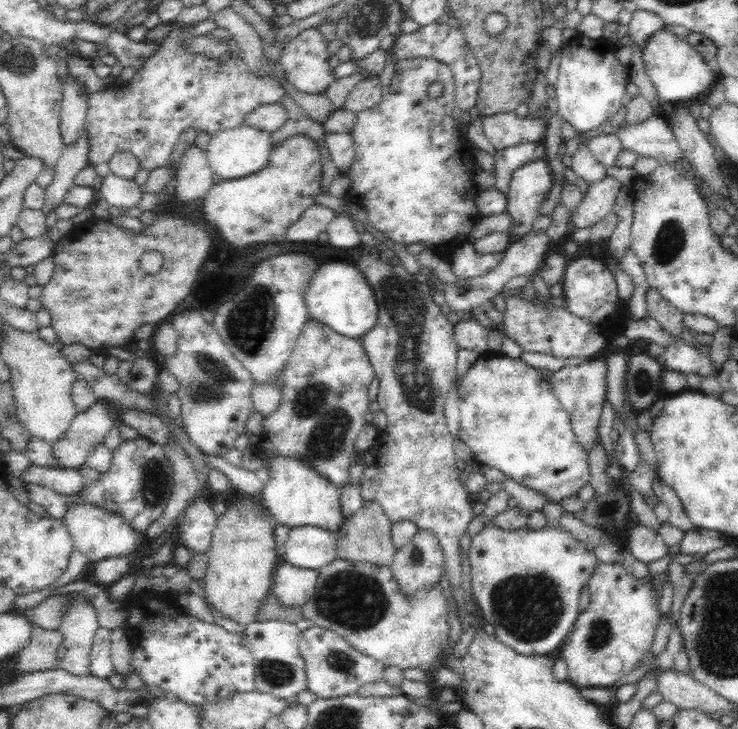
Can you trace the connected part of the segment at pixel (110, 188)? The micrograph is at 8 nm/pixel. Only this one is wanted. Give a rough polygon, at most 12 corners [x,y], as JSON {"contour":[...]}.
{"contour":[[110,172],[97,193],[126,210],[140,202],[143,191],[134,179]]}

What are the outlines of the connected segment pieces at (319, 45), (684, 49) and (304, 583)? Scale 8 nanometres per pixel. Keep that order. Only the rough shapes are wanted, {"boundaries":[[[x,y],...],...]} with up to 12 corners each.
{"boundaries":[[[307,28],[287,42],[278,72],[306,94],[335,80],[328,41]],[[666,25],[641,51],[660,102],[708,94],[719,78]],[[279,561],[270,592],[301,607],[312,598],[317,570]]]}

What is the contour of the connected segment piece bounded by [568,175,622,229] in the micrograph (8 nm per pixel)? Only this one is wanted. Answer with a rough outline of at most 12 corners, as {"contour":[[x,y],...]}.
{"contour":[[589,183],[569,217],[570,229],[589,228],[612,212],[622,185]]}

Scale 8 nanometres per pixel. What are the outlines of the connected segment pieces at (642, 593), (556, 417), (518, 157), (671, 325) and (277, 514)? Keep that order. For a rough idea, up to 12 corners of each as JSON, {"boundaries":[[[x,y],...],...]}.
{"boundaries":[[[595,564],[560,646],[567,681],[612,688],[646,660],[666,571]],[[480,355],[458,437],[478,464],[559,503],[589,484],[549,380]],[[537,142],[494,154],[495,187],[507,196],[514,170],[535,161]],[[656,289],[646,292],[647,314],[673,338],[685,326],[683,312]],[[266,460],[260,499],[278,524],[345,523],[340,488],[307,462]]]}

